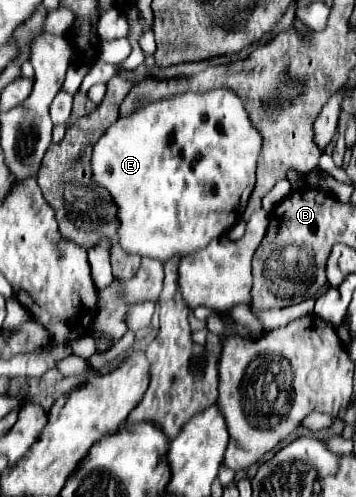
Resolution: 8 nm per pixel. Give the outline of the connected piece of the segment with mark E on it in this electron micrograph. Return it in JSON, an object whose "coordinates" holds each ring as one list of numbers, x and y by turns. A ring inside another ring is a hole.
{"coordinates":[[223,87,223,89,209,89,205,93,181,93,181,95,173,95,169,99,161,99,161,101,153,101,147,103,143,107,139,107,137,111,133,111,127,117,119,117,101,137,99,141,93,145,93,153,91,153,91,171,93,171,93,183,97,183,99,187,105,187,115,205,117,205,117,219,119,219,119,227,117,227,117,241,121,245,123,251,127,253,137,253,141,257,151,257,151,259,173,259,173,257,185,257,191,255,199,249,205,249,213,239,229,233,233,229,233,225,243,217,243,211,247,207,247,201,255,189,255,181,257,181,257,163,259,163,259,155,263,149,263,135,255,129,255,125,249,119,249,113,243,105,243,99,233,93,233,89]]}

